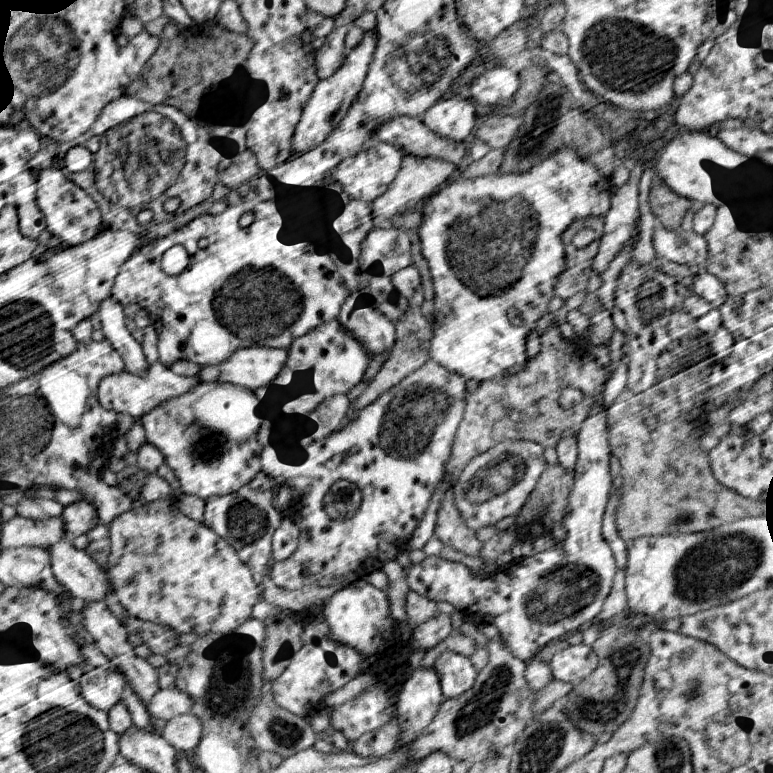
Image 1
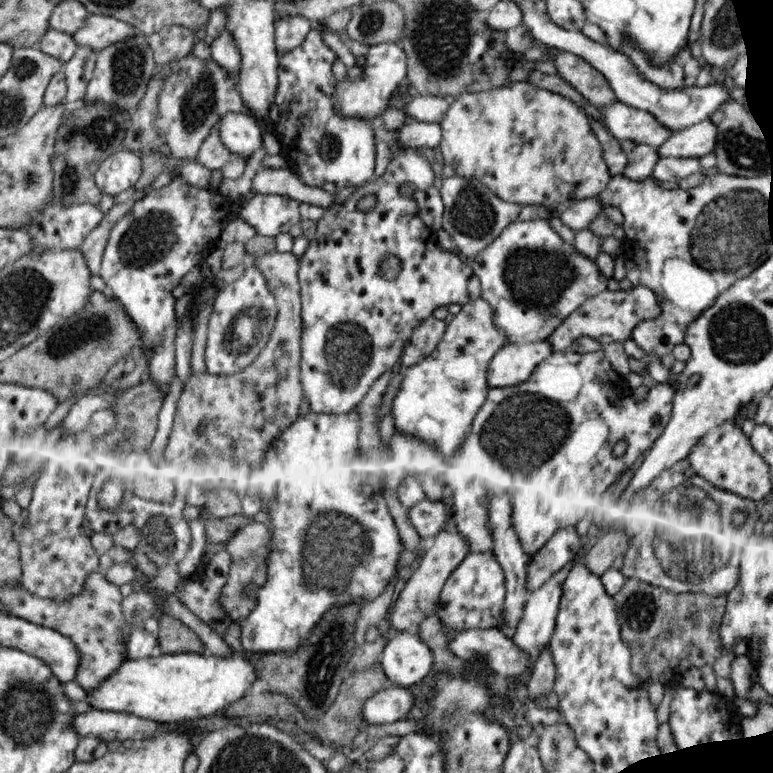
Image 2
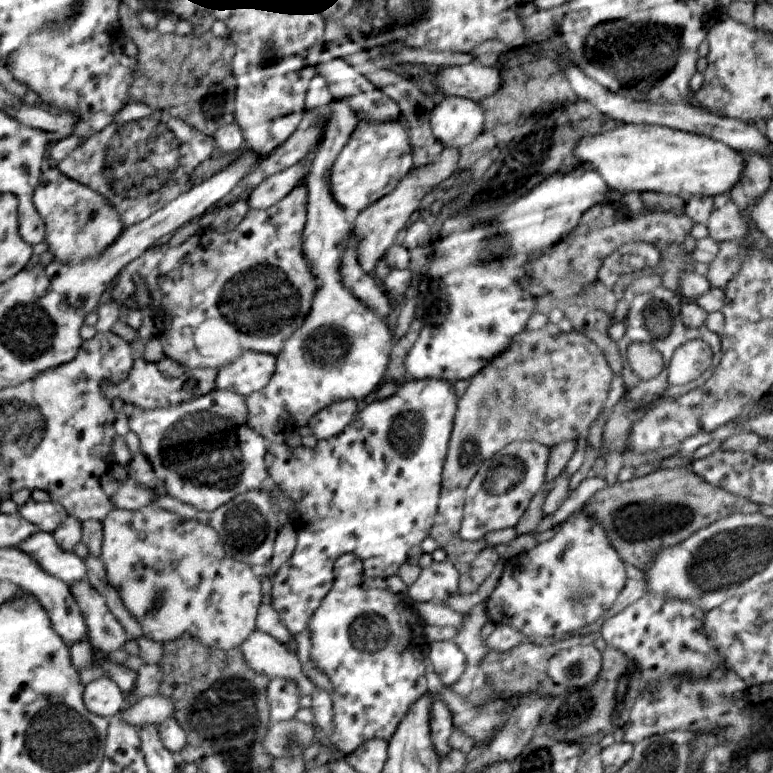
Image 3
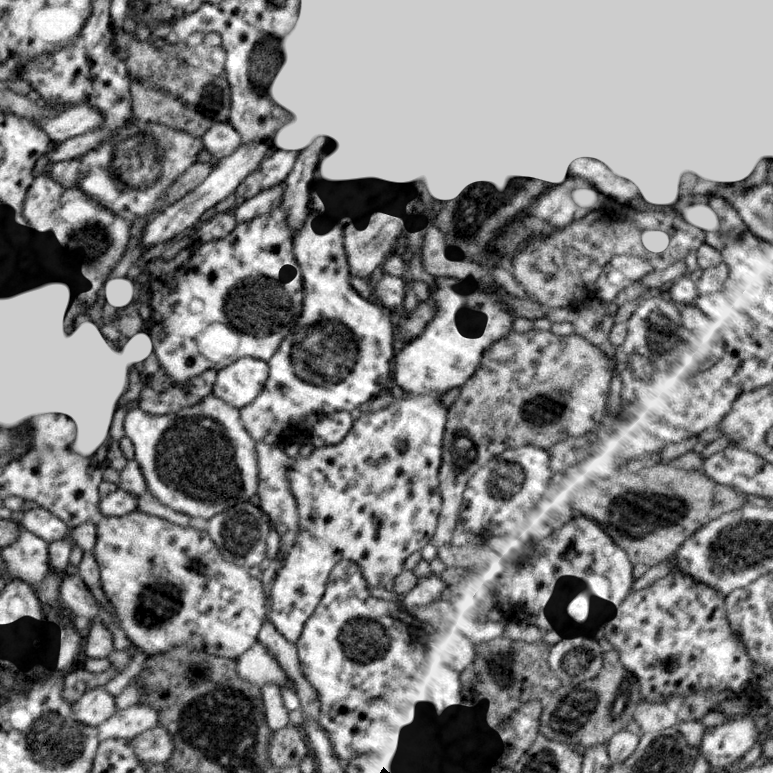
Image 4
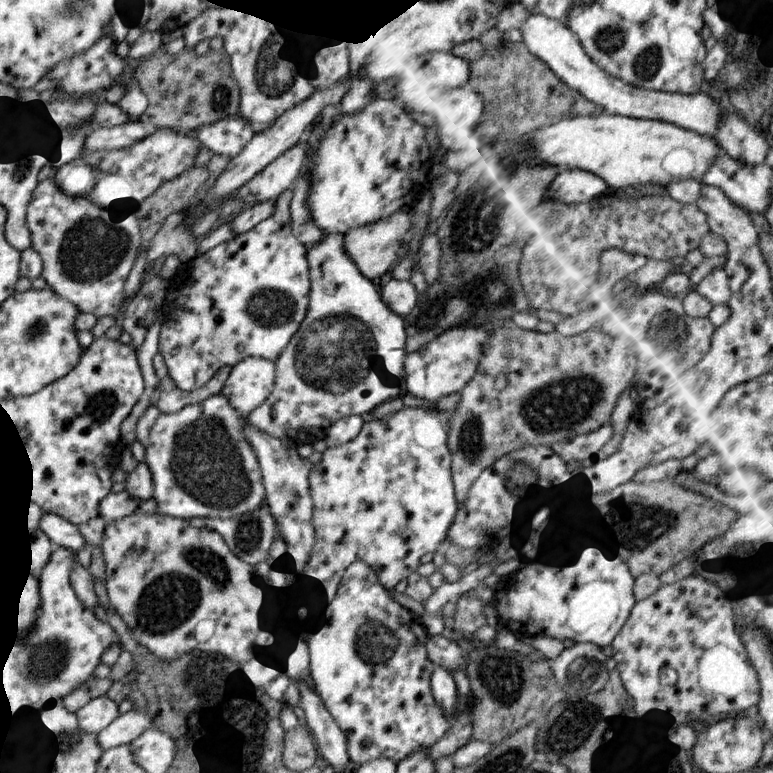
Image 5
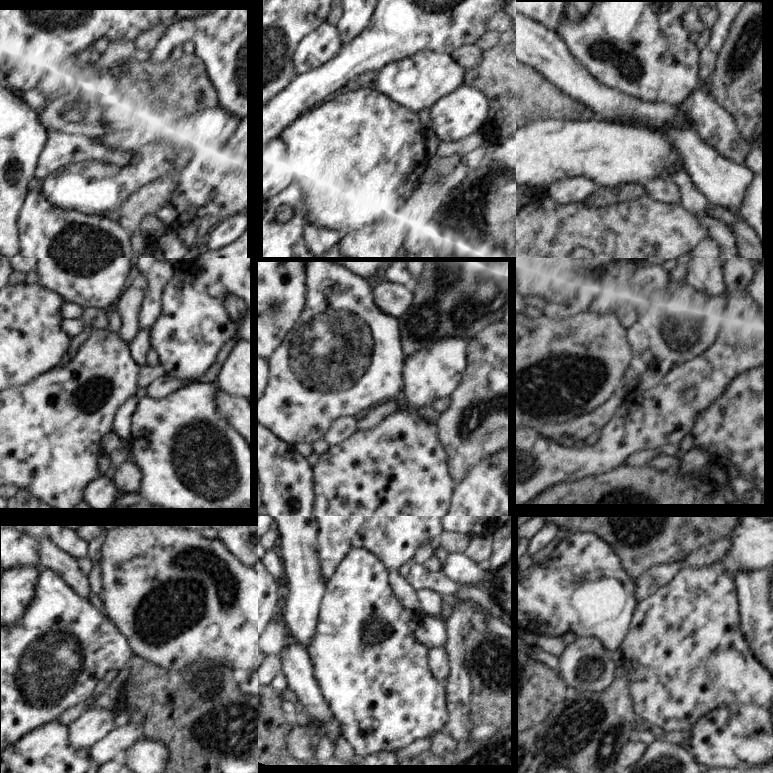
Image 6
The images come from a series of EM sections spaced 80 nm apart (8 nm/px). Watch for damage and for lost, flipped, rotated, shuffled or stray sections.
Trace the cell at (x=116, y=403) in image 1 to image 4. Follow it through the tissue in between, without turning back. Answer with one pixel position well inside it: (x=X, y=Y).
(x=180, y=396)

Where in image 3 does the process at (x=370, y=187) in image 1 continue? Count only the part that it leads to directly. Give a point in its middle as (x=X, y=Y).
(x=378, y=156)

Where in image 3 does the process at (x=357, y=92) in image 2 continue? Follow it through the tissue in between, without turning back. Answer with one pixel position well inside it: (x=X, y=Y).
(x=283, y=696)

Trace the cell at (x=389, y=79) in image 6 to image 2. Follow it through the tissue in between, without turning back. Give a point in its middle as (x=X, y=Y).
(x=391, y=703)

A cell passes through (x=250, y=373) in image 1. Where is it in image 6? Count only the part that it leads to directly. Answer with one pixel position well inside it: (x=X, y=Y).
(x=245, y=371)

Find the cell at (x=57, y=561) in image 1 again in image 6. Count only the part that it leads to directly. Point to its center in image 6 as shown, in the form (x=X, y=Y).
(x=7, y=548)

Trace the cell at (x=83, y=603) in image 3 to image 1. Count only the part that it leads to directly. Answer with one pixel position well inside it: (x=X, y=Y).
(x=108, y=632)

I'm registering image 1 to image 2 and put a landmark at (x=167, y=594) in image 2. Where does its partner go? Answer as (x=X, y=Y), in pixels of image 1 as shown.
(x=663, y=253)

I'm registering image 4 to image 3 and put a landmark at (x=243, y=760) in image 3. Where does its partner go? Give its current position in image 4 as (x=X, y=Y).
(x=239, y=766)

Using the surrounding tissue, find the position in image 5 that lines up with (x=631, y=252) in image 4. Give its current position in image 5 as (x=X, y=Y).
(x=630, y=239)

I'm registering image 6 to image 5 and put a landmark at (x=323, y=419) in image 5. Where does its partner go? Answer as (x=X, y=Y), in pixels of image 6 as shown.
(x=318, y=418)

